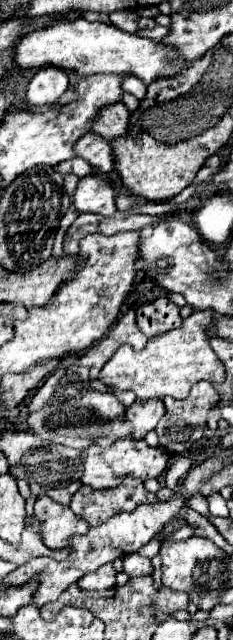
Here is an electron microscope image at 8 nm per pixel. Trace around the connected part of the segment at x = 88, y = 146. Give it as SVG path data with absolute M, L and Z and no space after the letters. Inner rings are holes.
M88 132L86 136L82 136L76 146L74 152L84 158L94 170L98 170L100 174L108 174L114 166L114 154L112 154L112 146L106 138L102 138L100 134Z

